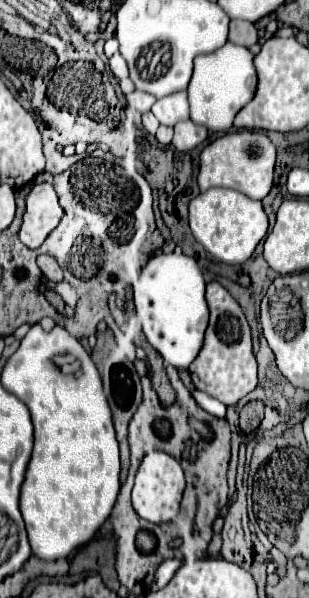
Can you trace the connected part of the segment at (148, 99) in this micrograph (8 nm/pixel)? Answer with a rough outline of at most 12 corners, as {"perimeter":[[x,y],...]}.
{"perimeter":[[143,91],[127,95],[127,103],[139,113],[149,111],[157,99]]}

